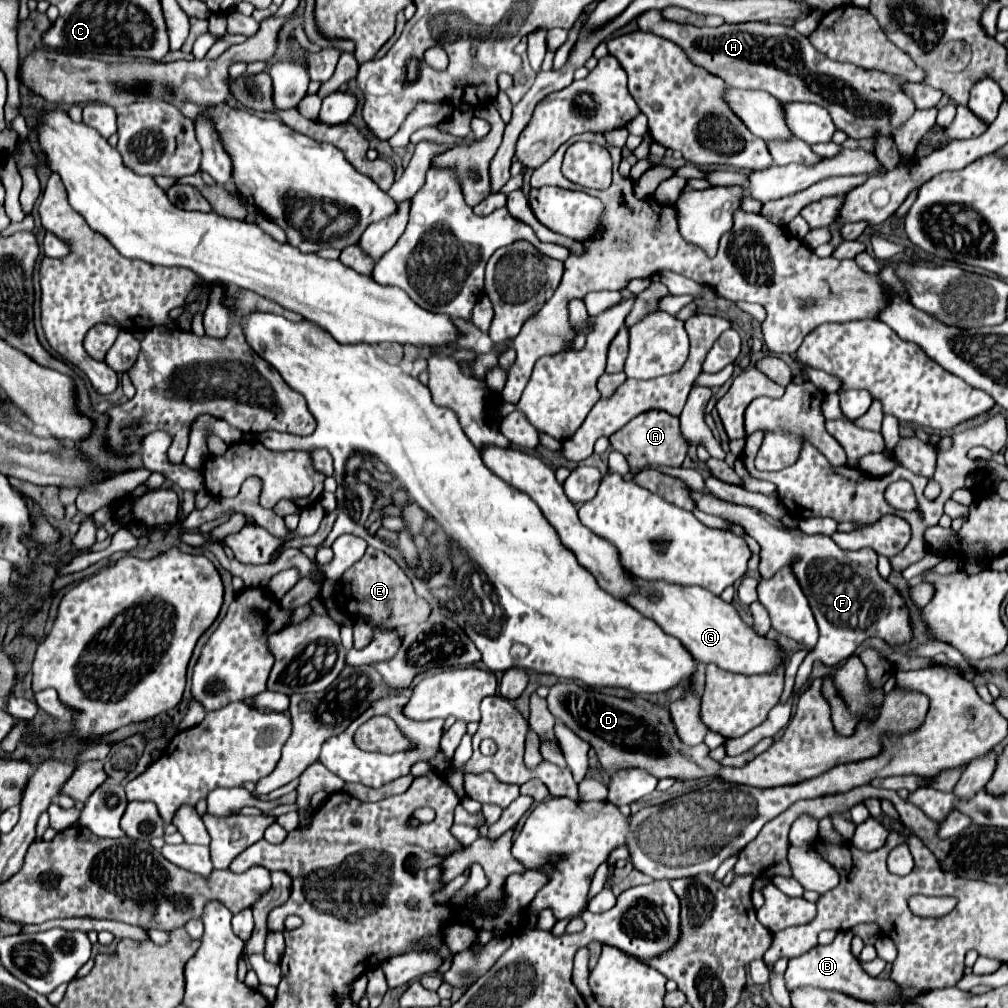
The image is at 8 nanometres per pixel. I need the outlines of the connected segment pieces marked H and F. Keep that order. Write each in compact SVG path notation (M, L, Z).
M646 12L646 16L638 16L638 28L678 44L694 64L720 76L732 88L764 90L780 102L816 102L824 106L834 118L836 130L846 132L852 140L870 138L876 132L890 134L916 110L914 100L904 92L906 80L890 76L888 72L834 62L822 56L792 24L742 22L722 24L718 28L696 28L668 22L660 12Z
M690 490L688 496L698 510L742 526L742 530L760 544L758 570L762 578L774 576L774 572L778 572L778 568L788 564L794 556L800 558L794 564L794 574L798 576L798 582L810 602L810 608L814 612L820 630L818 644L814 646L814 650L808 654L806 660L810 662L822 660L826 666L836 666L848 660L854 654L856 646L860 646L866 638L878 636L888 644L904 644L912 640L906 602L902 600L902 596L896 592L894 586L890 586L886 580L880 578L876 570L878 556L872 548L846 552L838 548L830 536L822 536L822 534L808 536L798 528L788 530L780 520L762 514L752 506L730 504L712 496L710 492L704 494Z

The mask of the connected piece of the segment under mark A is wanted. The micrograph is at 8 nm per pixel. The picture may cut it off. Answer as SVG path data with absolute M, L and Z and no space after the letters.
M650 410L636 418L632 418L624 428L614 432L610 436L610 444L614 450L624 454L630 468L644 468L648 464L664 464L664 466L682 466L690 444L686 444L686 438L680 432L678 418L662 412L662 410Z

